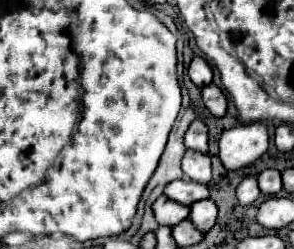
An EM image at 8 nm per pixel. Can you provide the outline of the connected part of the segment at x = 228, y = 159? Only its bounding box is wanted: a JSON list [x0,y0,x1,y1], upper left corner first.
[220,123,268,171]

